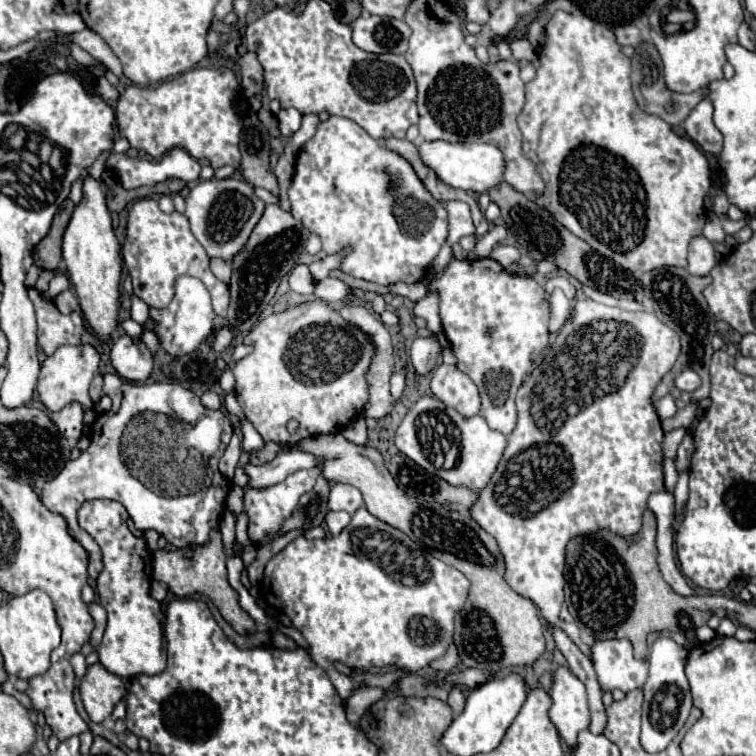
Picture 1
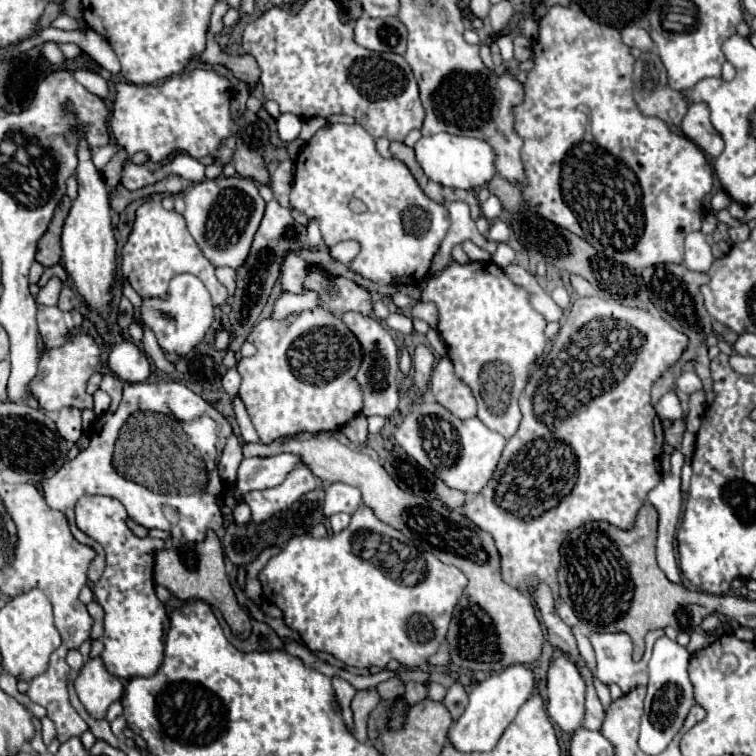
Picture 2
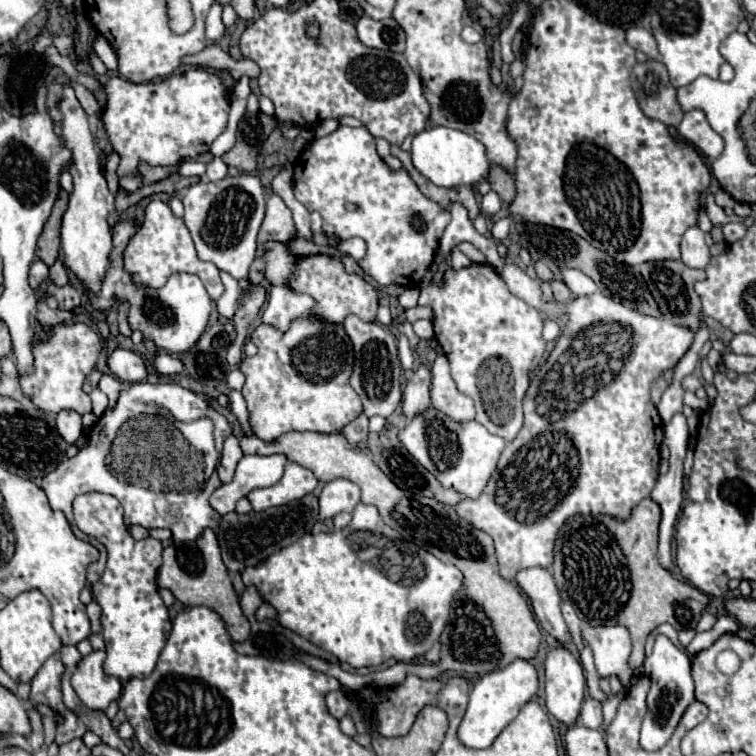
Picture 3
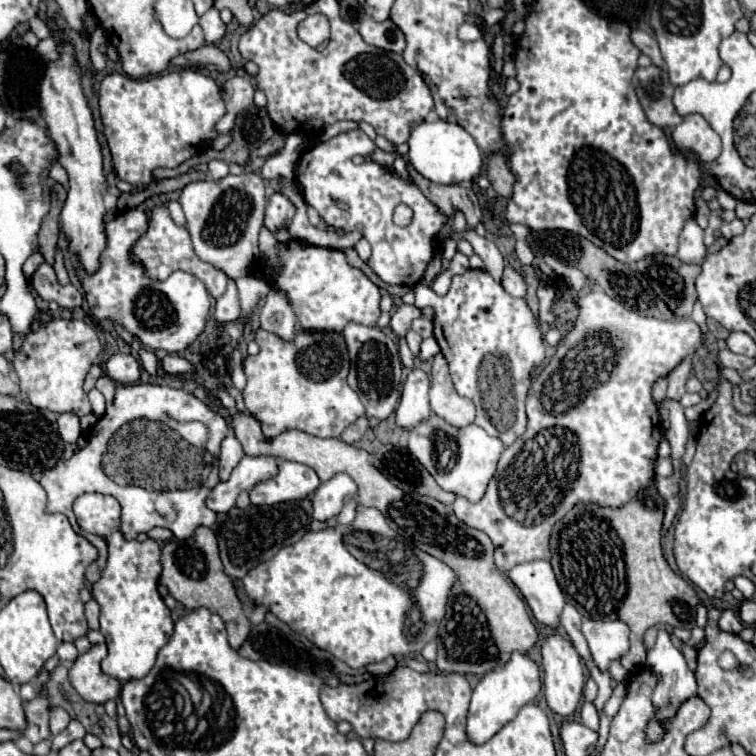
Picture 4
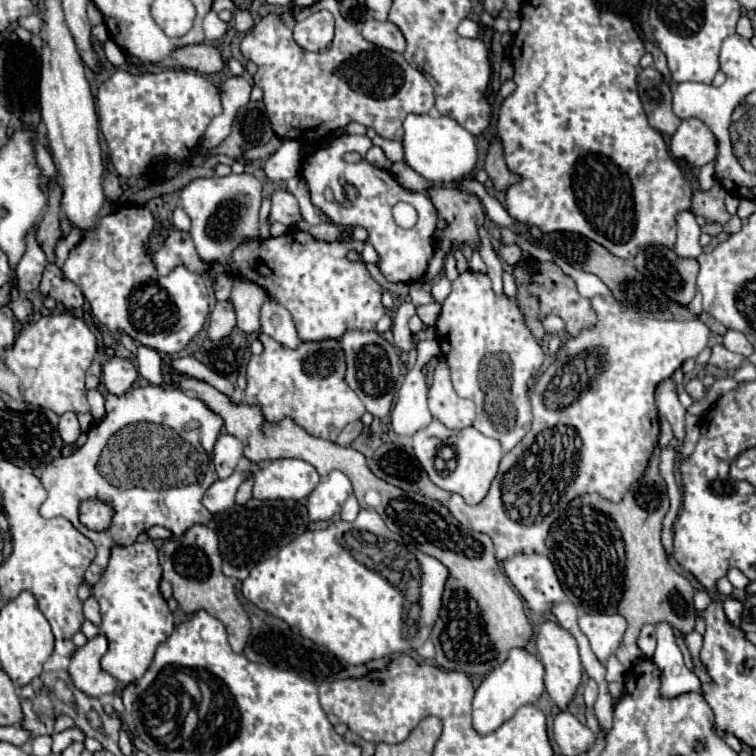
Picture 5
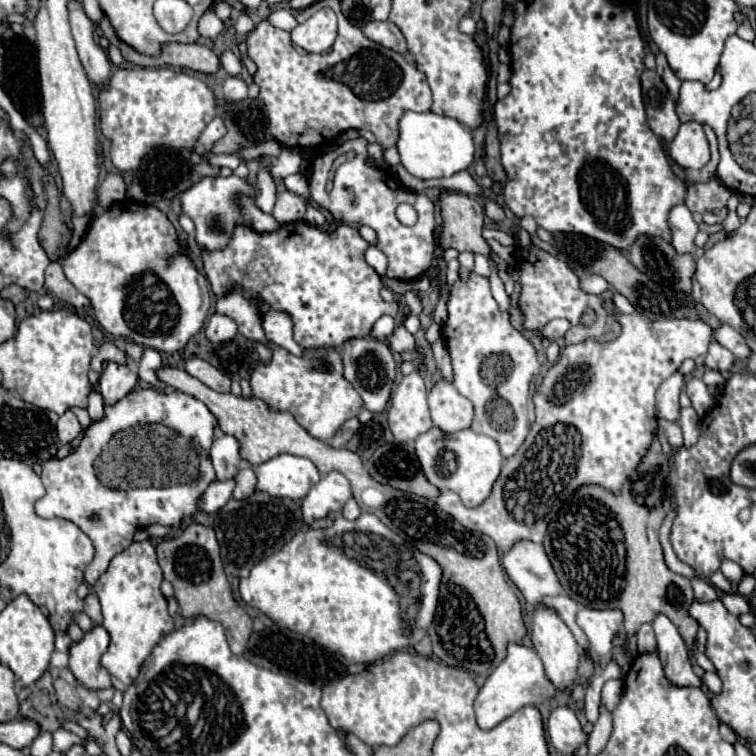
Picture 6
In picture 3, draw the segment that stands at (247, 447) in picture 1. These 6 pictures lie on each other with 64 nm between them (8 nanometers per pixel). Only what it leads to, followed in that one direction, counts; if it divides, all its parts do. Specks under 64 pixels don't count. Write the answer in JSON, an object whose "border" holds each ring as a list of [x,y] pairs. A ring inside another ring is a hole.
{"border":[[[234,390],[230,392],[230,410],[236,416],[244,436],[254,436],[251,425],[249,423],[249,413],[246,401],[242,396],[241,391]]]}

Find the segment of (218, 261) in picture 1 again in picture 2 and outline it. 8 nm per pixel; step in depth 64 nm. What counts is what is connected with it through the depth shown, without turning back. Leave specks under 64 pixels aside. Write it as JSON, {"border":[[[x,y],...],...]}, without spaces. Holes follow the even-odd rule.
{"border":[[[216,268],[216,278],[228,288],[228,294],[234,294],[236,288],[236,272],[232,268]]]}

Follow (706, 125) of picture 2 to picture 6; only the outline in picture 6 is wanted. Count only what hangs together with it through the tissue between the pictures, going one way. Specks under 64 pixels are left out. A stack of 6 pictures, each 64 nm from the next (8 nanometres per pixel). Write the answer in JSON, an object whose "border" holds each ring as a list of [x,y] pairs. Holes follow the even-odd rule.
{"border":[[[684,122],[670,142],[670,158],[684,170],[700,170],[710,160],[708,138],[700,122]]]}

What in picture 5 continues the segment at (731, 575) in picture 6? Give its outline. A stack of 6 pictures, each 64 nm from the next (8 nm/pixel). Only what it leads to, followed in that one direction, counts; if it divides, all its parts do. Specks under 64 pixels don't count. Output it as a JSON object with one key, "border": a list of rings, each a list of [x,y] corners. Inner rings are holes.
{"border":[[[732,568],[732,570],[728,572],[728,580],[732,582],[734,588],[740,588],[740,590],[746,590],[748,584],[750,584],[750,580],[748,580],[740,570],[736,570],[736,568]]]}

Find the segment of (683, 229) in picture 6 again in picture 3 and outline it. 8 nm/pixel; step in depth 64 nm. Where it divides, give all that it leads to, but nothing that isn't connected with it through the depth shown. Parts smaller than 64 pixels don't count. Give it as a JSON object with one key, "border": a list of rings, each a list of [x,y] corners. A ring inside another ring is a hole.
{"border":[[[698,226],[690,228],[682,238],[682,262],[690,268],[706,268],[710,262],[710,250]]]}

